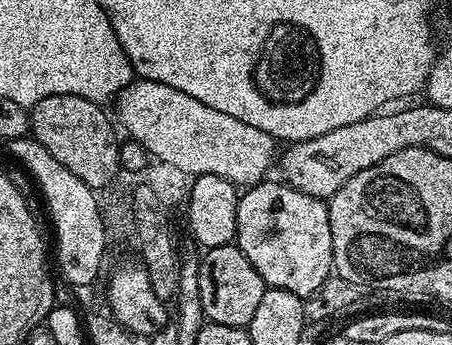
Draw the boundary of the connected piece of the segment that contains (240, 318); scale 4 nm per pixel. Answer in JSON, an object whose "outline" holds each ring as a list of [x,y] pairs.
{"outline":[[[237,245],[212,247],[203,250],[201,254],[198,259],[198,276],[203,316],[212,323],[249,328],[260,306],[260,297],[264,297],[267,288],[260,273],[256,273],[252,261],[248,261],[246,254]]]}

